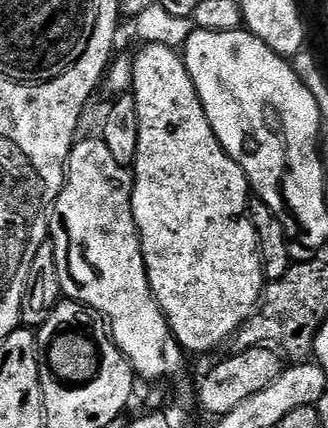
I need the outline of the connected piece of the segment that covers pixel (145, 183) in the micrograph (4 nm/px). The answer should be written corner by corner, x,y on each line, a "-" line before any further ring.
148,43
141,49
143,50
139,57
136,55
133,60
135,66
133,95
135,98
135,112
139,115
139,146
133,165
131,201
133,202
135,225
139,231
139,241
143,247
149,286
151,287
151,293
155,295
155,301
159,304
159,309
167,316
169,326
179,340
180,348
188,353
211,352
218,344
225,343
227,339
228,343
238,333
239,329
251,319
253,313
258,309
265,291
263,254
259,243
259,234
255,231
254,219
249,215
249,201
252,199
253,189
239,163
221,146
221,142
205,114
203,103
197,94
195,83
185,66
182,55
176,49
159,44

